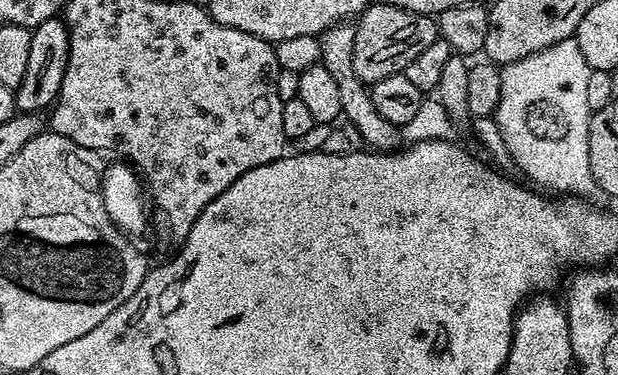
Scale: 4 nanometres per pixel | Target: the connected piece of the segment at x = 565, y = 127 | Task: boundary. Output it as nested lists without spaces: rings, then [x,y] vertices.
[[[574,39],[558,41],[554,45],[546,46],[538,53],[529,53],[518,61],[501,66],[500,99],[492,116],[498,124],[500,139],[504,139],[504,147],[508,147],[513,168],[516,167],[520,172],[526,173],[527,182],[535,181],[530,183],[550,191],[566,189],[562,191],[581,191],[583,194],[595,192],[594,176],[588,159],[588,131],[592,116],[587,98],[590,71],[591,67],[584,59],[577,40]]]

